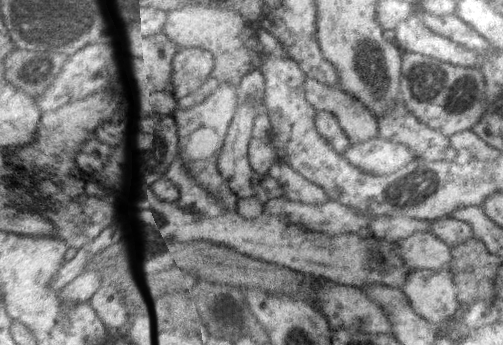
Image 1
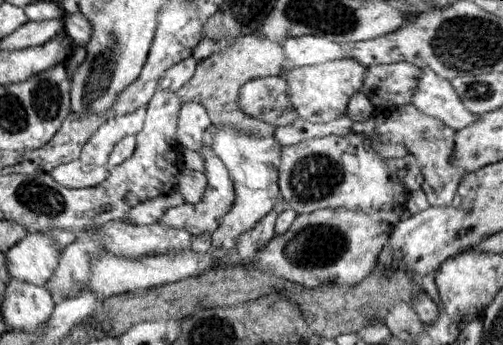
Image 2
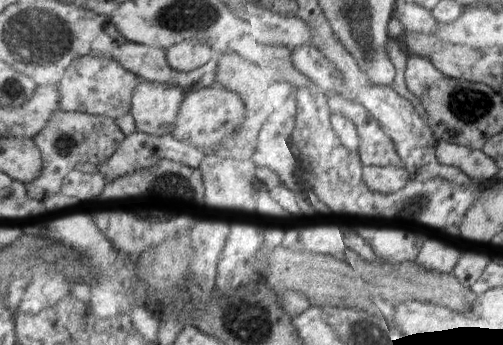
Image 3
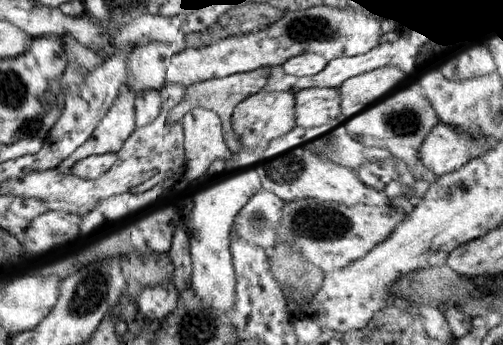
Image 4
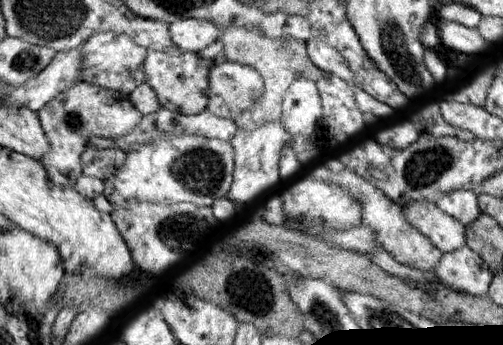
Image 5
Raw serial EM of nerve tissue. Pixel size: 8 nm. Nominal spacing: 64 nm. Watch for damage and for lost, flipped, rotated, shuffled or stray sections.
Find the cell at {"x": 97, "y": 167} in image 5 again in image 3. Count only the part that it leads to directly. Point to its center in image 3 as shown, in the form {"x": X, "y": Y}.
{"x": 80, "y": 185}

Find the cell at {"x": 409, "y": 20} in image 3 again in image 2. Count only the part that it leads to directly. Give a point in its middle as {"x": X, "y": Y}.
{"x": 32, "y": 33}

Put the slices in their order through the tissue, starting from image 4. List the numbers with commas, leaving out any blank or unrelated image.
4, 3, 5, 2, 1

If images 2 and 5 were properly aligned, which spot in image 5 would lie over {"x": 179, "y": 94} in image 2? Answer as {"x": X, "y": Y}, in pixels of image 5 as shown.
{"x": 318, "y": 74}

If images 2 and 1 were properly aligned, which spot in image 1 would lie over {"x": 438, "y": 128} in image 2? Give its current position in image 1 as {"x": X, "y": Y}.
{"x": 61, "y": 111}

